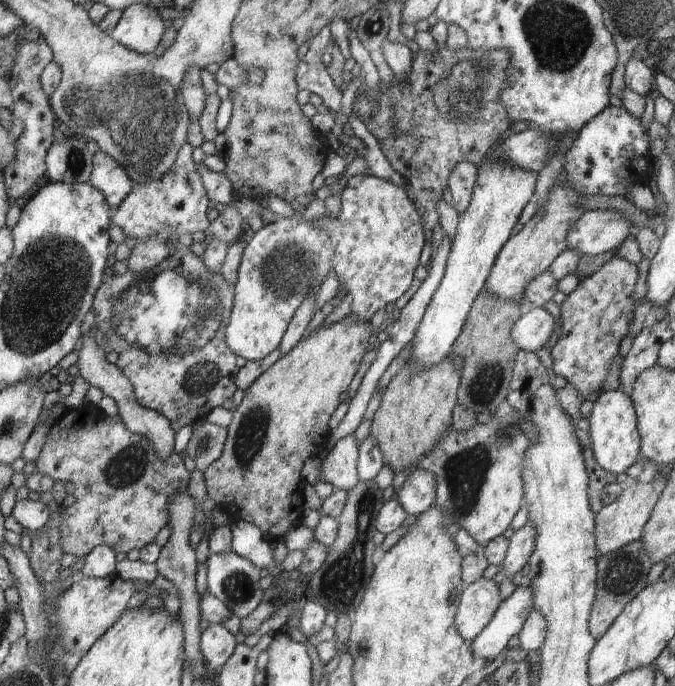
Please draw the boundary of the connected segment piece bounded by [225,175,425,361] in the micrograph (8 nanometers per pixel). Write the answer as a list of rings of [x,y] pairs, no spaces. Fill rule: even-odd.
[[[357,175],[347,180],[340,200],[342,204],[337,216],[329,211],[328,216],[310,224],[297,213],[296,216],[278,217],[256,233],[246,233],[246,244],[234,282],[234,307],[225,328],[226,342],[236,356],[257,361],[278,349],[299,304],[312,291],[316,292],[324,281],[322,277],[330,270],[338,276],[341,294],[350,292],[352,295],[351,312],[357,321],[370,321],[380,308],[396,302],[410,288],[425,244],[425,234],[420,215],[404,188],[372,175]]]

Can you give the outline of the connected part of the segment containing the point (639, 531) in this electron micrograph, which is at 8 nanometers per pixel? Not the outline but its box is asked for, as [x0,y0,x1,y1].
[593,478,659,555]

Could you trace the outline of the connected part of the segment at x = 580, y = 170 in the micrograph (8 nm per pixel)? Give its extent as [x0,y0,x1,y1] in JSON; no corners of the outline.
[564,105,649,196]

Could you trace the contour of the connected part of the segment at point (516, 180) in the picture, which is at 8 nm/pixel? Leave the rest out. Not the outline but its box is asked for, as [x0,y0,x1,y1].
[408,158,536,367]

